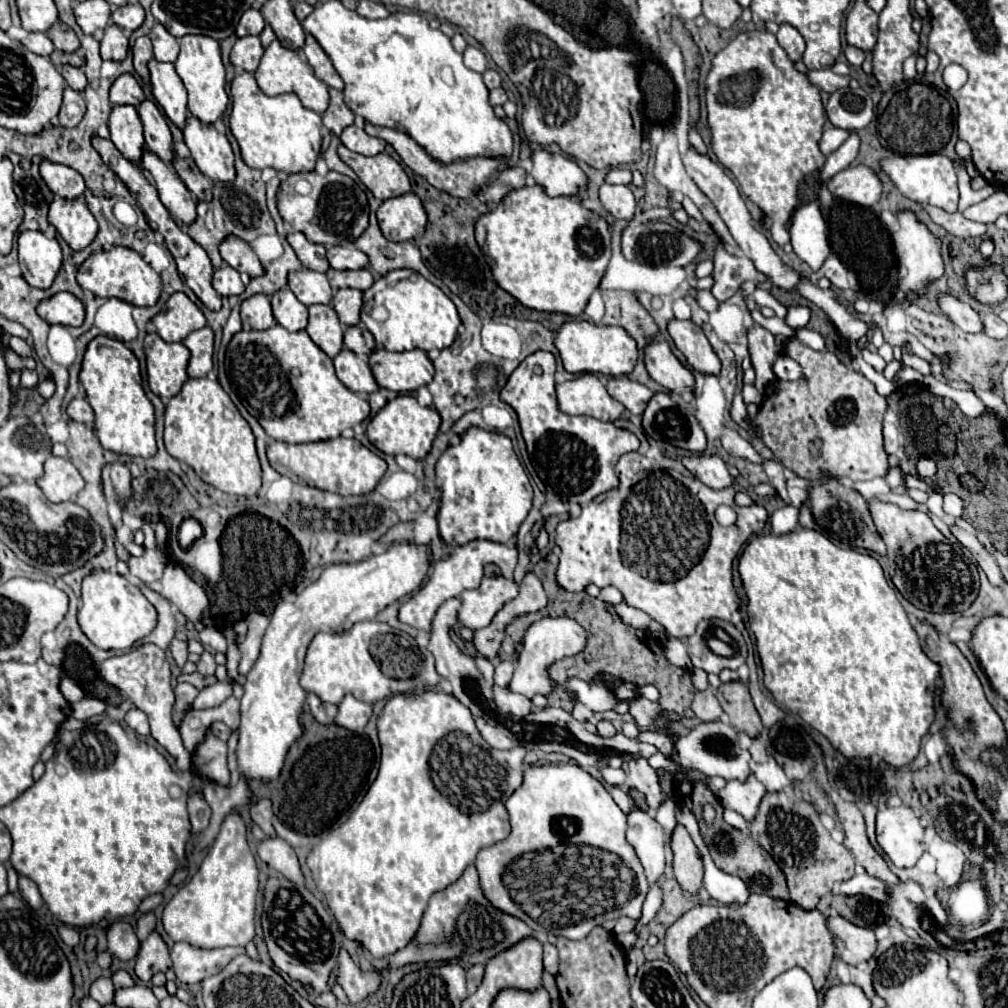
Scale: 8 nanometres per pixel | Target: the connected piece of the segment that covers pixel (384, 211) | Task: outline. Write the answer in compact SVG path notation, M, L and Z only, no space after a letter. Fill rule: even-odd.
M415 193L393 197L381 203L377 211L379 227L389 241L411 241L425 233L427 215Z

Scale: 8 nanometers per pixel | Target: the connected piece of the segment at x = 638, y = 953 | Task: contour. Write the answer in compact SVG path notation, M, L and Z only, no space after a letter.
M634 947L627 956L626 971L629 976L630 982L632 982L636 973L641 965L645 963L646 959L642 949Z

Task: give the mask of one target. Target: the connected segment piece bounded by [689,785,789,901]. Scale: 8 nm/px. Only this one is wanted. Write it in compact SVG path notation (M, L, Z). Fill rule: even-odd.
M693 785L691 787L691 795L689 795L689 809L691 813L697 817L697 823L699 823L699 831L701 831L701 837L715 861L715 865L719 869L723 869L725 873L729 875L737 875L739 879L745 881L745 885L749 887L751 893L765 893L769 897L775 897L775 899L783 899L783 901L789 901L789 891L787 891L787 883L785 883L785 875L783 871L777 867L777 863L773 861L773 857L757 843L753 841L753 837L741 829L735 829L731 825L727 825L721 817L723 813L723 805L719 803L719 799L707 791L705 787L701 785ZM703 805L711 805L715 809L715 821L713 825L705 825L701 813L703 813Z

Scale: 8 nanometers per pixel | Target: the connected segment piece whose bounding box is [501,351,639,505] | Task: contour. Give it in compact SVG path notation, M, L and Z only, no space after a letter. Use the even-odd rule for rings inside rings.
M537 351L521 361L519 367L511 373L507 385L501 391L501 401L515 409L531 463L545 487L565 503L585 505L597 495L619 485L615 463L621 455L637 451L639 439L625 429L617 429L613 423L563 413L557 407L555 393L551 391L551 385L555 385L553 375L555 357L547 351ZM537 365L543 369L541 373L533 371Z

